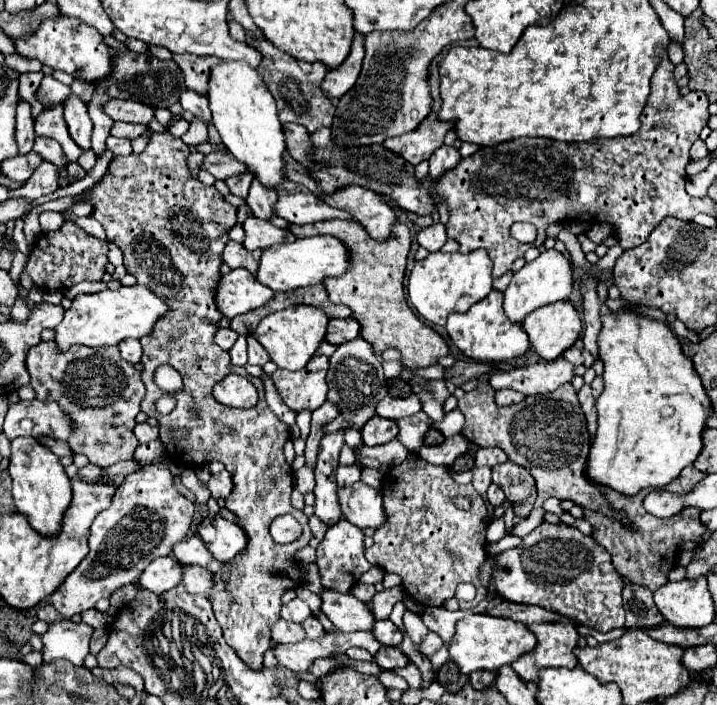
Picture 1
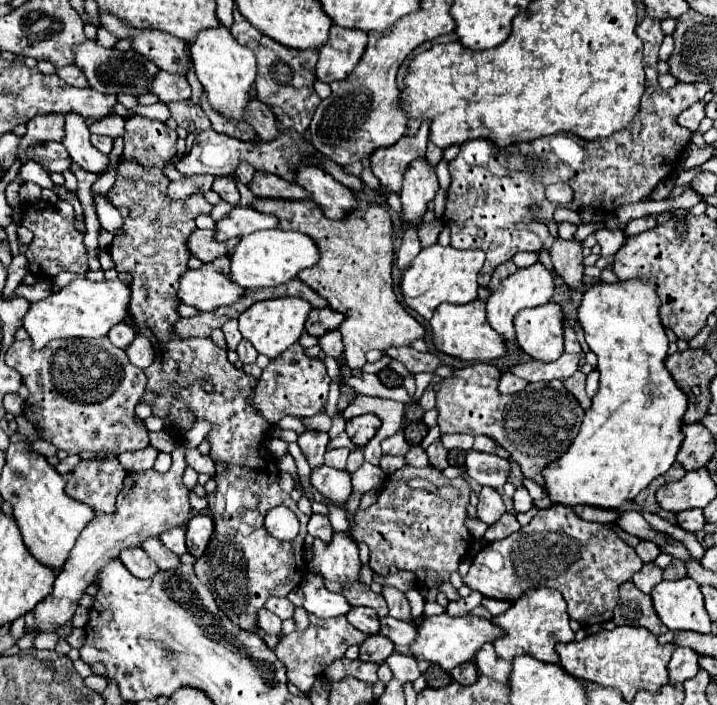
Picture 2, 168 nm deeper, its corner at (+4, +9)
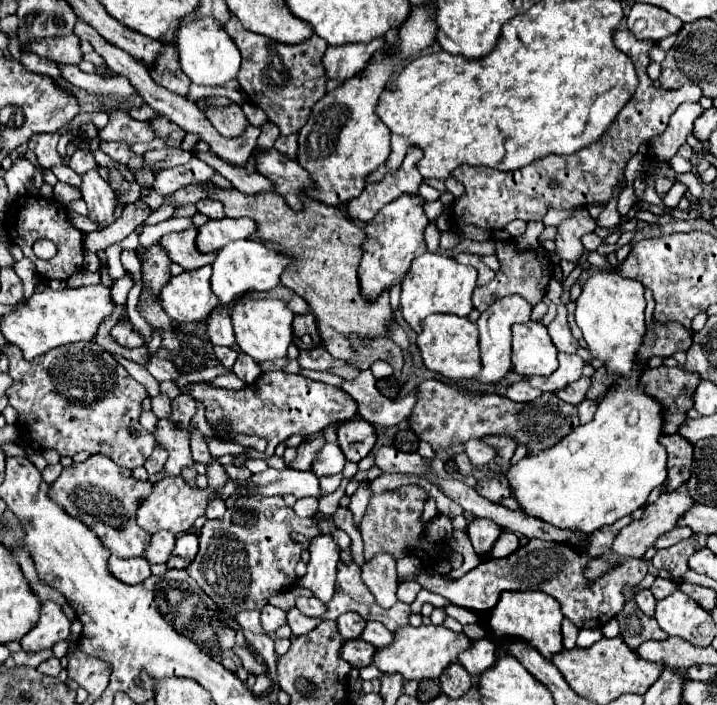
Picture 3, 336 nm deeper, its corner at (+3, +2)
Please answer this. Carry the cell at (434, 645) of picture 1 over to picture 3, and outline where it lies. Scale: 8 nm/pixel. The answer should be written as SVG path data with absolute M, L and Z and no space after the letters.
M368 622L360 638L376 648L386 648L394 642L394 634L384 624L378 624L378 622Z

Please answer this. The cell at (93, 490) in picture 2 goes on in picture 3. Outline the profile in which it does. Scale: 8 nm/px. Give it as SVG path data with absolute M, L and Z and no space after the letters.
M94 454L80 464L64 468L60 478L50 486L50 498L60 504L70 516L92 528L114 556L142 556L142 548L150 544L150 534L136 524L136 508L150 494L152 484L140 482L130 470L114 464L108 456Z

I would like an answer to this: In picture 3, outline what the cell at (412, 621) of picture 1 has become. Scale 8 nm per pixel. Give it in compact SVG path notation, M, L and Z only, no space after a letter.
M378 554L374 556L374 560L366 562L362 566L362 580L382 608L392 608L398 602L396 560L390 554Z

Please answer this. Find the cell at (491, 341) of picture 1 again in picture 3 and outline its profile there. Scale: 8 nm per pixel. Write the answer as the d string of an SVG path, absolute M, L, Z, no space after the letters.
M432 314L422 320L422 332L418 336L418 348L424 358L426 368L450 378L464 380L474 378L482 370L480 348L478 348L478 326L468 316L452 316L452 314Z

